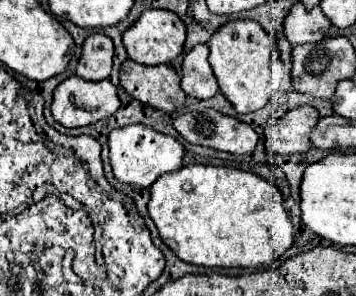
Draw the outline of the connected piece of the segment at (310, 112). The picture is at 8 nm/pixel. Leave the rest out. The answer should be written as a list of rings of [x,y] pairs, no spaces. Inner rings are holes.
[[[299,105],[285,111],[275,125],[266,125],[264,146],[267,153],[291,155],[311,149],[309,133],[317,125],[319,113],[311,105]]]

